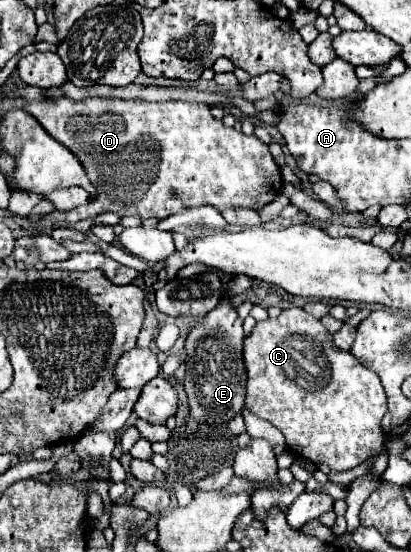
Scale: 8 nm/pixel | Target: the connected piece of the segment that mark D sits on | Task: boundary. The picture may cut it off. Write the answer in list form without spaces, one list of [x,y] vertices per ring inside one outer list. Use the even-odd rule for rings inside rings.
[[[70,98],[26,102],[26,110],[44,126],[44,130],[64,144],[82,162],[86,176],[98,190],[98,194],[70,212],[52,212],[40,220],[30,220],[30,226],[38,226],[50,234],[54,228],[68,228],[78,220],[96,216],[102,212],[114,212],[118,216],[168,218],[186,208],[214,206],[218,212],[226,208],[250,208],[262,210],[282,192],[282,174],[274,162],[268,146],[256,136],[246,136],[234,128],[226,128],[220,120],[212,118],[210,106],[190,102],[144,102],[144,100],[120,100],[120,98],[86,98],[74,102]]]

